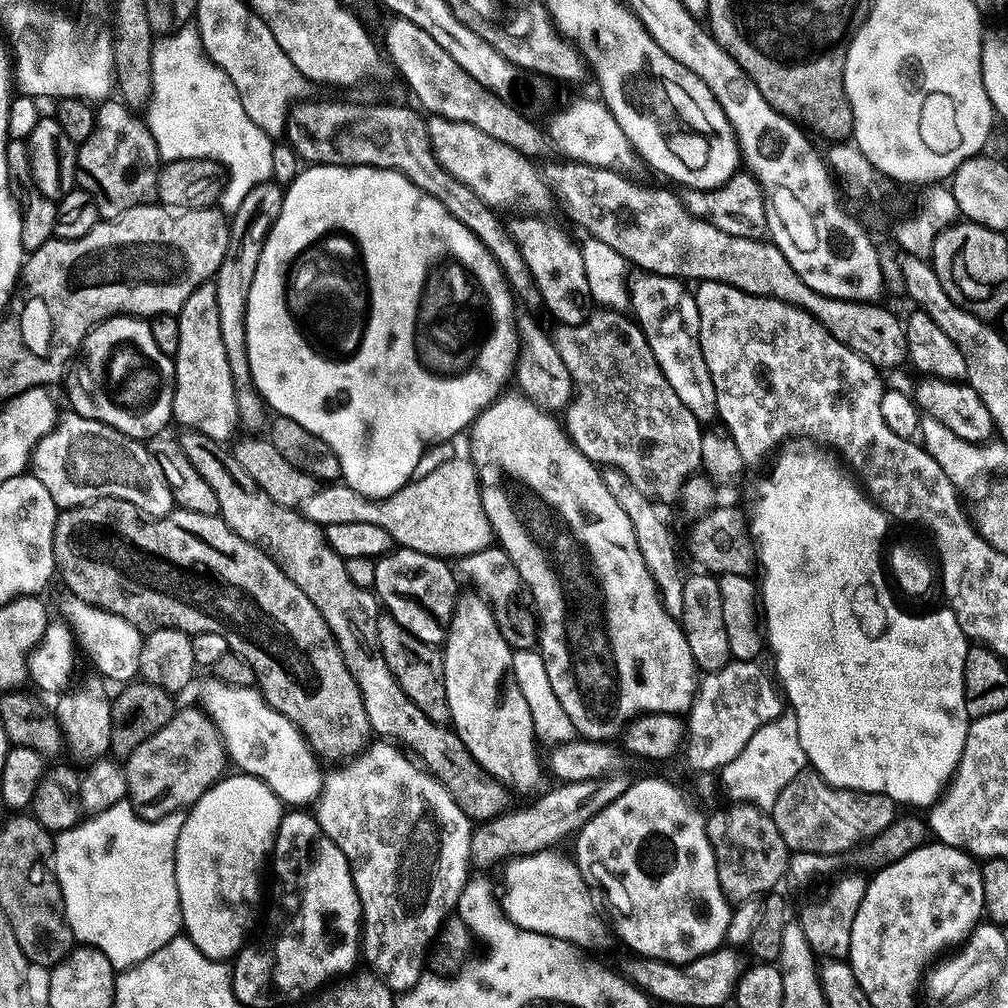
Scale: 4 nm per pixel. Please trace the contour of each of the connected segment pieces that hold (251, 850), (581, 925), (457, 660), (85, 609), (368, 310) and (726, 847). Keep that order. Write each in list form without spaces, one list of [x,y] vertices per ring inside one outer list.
[[[231,774],[225,775],[217,780],[216,784],[210,790],[206,790],[206,794],[202,794],[202,798],[198,798],[198,802],[187,809],[184,821],[182,822],[182,830],[178,834],[178,842],[176,843],[176,881],[178,882],[178,898],[180,899],[180,919],[182,921],[183,931],[186,933],[187,939],[194,942],[194,946],[198,946],[198,950],[202,950],[202,954],[206,954],[206,958],[228,962],[235,957],[241,948],[245,947],[246,940],[244,935],[252,928],[252,923],[256,920],[256,903],[262,900],[262,880],[260,884],[260,871],[266,868],[266,861],[269,859],[270,853],[273,851],[273,844],[276,835],[279,834],[280,823],[286,813],[285,805],[274,794],[274,790],[270,790],[270,786],[264,780],[258,779],[256,776],[247,774]]]
[[[545,850],[542,852],[531,852],[528,856],[518,856],[512,859],[509,859],[507,863],[503,865],[504,868],[504,902],[502,898],[502,912],[504,916],[507,917],[507,920],[511,924],[516,924],[520,928],[525,928],[531,932],[537,932],[538,934],[546,934],[547,936],[552,936],[556,940],[565,939],[570,944],[577,946],[585,946],[584,944],[592,944],[600,935],[604,932],[604,924],[600,921],[600,916],[596,913],[596,904],[592,901],[592,892],[593,889],[584,881],[584,875],[578,870],[575,859],[571,855],[563,856],[562,853],[556,852],[560,850]]]
[[[461,595],[456,602],[456,613],[448,627],[448,637],[442,645],[444,658],[444,685],[446,686],[446,702],[450,702],[451,727],[462,738],[466,750],[478,763],[499,780],[505,788],[516,792],[535,793],[540,784],[540,756],[536,753],[538,741],[534,722],[530,718],[530,706],[526,706],[526,698],[522,698],[522,690],[518,690],[518,682],[512,669],[513,649],[502,638],[502,630],[498,630],[498,622],[494,618],[492,608],[479,595]]]
[[[65,595],[60,604],[60,612],[68,619],[73,632],[80,638],[86,655],[92,659],[97,673],[105,681],[120,680],[119,682],[132,682],[137,679],[140,670],[140,655],[144,645],[144,636],[126,618],[118,618],[101,608],[94,608],[82,602],[77,596]]]
[[[324,228],[324,232],[312,236],[304,248],[296,248],[288,264],[284,264],[280,288],[284,316],[288,316],[292,328],[296,328],[300,344],[304,344],[316,360],[324,360],[324,364],[352,364],[352,360],[360,356],[358,346],[368,340],[368,327],[372,324],[374,306],[368,263],[362,258],[348,260],[348,244],[350,248],[345,228]]]
[[[728,802],[725,805],[725,808],[720,808],[717,812],[709,811],[706,816],[708,821],[706,834],[714,850],[718,882],[729,901],[755,900],[773,891],[779,885],[776,883],[788,876],[790,849],[786,846],[786,842],[782,842],[782,834],[778,834],[778,826],[774,826],[771,815],[765,809],[743,802]]]

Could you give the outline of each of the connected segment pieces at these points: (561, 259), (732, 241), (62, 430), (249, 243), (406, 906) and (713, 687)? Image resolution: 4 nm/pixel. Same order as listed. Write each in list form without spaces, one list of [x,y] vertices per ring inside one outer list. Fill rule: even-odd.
[[[540,216],[509,219],[506,229],[532,275],[532,283],[540,293],[540,304],[548,307],[549,314],[560,324],[581,324],[589,314],[592,295],[590,282],[586,282],[586,266],[582,266],[580,244],[572,241],[558,225]]]
[[[569,160],[558,161],[542,168],[549,191],[559,197],[567,216],[586,230],[591,239],[604,242],[618,251],[627,263],[635,265],[635,269],[685,282],[718,281],[744,293],[772,296],[808,312],[838,341],[842,341],[842,320],[854,318],[854,312],[848,312],[848,306],[852,306],[856,308],[856,316],[860,316],[860,320],[880,324],[876,340],[880,340],[884,348],[908,348],[904,341],[904,324],[896,321],[894,313],[879,312],[871,301],[830,298],[810,290],[771,241],[726,234],[712,223],[690,214],[678,194],[676,196],[664,188],[636,184],[614,169]]]
[[[74,411],[68,416],[61,415],[58,423],[46,438],[40,440],[38,446],[32,451],[31,471],[50,490],[57,509],[74,508],[78,504],[86,504],[90,500],[102,498],[118,498],[130,502],[148,518],[169,516],[174,510],[172,489],[168,487],[166,478],[158,466],[158,462],[148,450],[147,443],[130,438],[100,420],[82,418]]]
[[[275,182],[256,184],[246,198],[240,200],[240,207],[235,209],[231,227],[240,232],[240,241],[231,245],[228,256],[222,266],[216,271],[214,287],[218,294],[218,322],[222,326],[222,342],[226,346],[226,358],[230,362],[232,377],[236,380],[237,393],[249,391],[250,377],[248,375],[248,355],[244,342],[244,314],[246,302],[250,294],[250,286],[254,282],[254,270],[258,270],[258,258],[262,254],[262,246],[268,237],[268,231],[274,226],[278,214],[282,210],[284,188]]]
[[[391,742],[369,743],[359,756],[337,768],[340,768],[337,772],[324,776],[314,815],[325,834],[349,860],[363,916],[363,959],[368,959],[367,967],[392,993],[403,994],[425,975],[426,957],[436,938],[432,928],[440,931],[436,920],[443,924],[456,912],[458,898],[468,885],[474,824],[434,777]]]
[[[730,660],[726,667],[718,672],[705,673],[696,689],[695,700],[686,716],[686,737],[684,751],[686,762],[698,772],[718,772],[742,752],[744,746],[758,730],[770,723],[775,723],[784,710],[781,693],[776,689],[773,677],[761,667],[759,661]]]

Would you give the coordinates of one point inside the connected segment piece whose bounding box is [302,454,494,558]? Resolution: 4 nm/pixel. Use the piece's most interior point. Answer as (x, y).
(442, 515)

